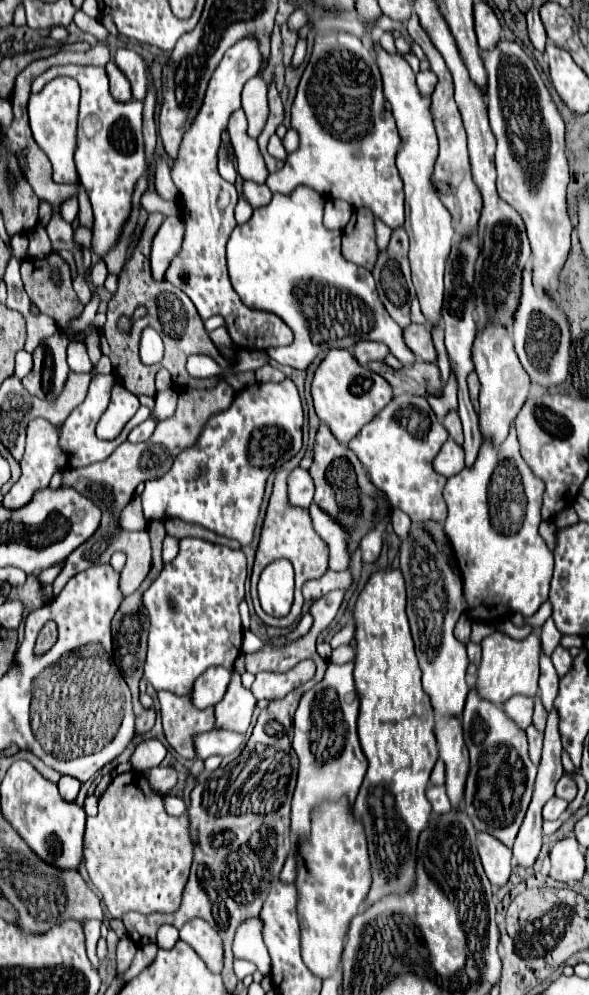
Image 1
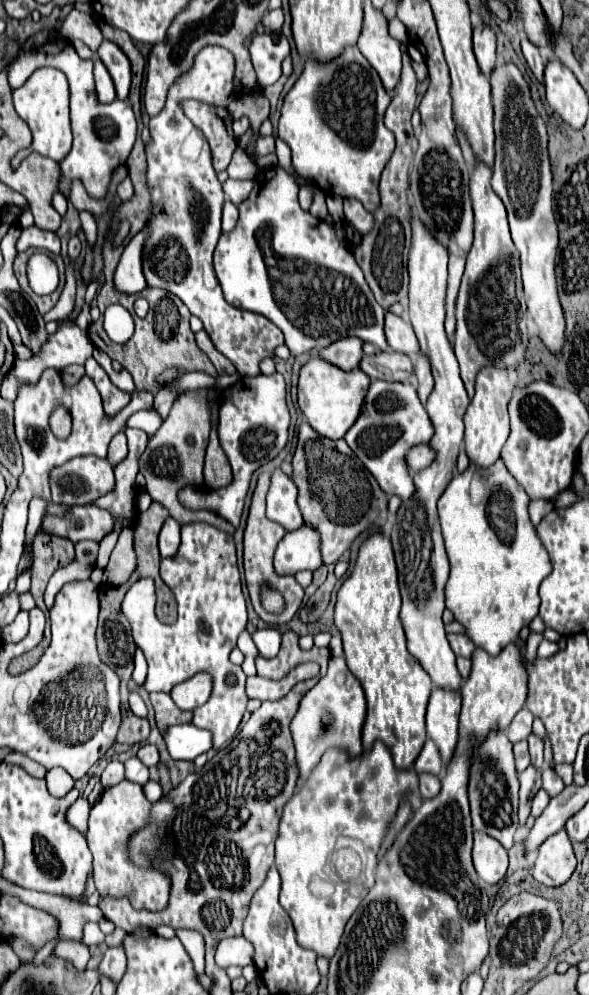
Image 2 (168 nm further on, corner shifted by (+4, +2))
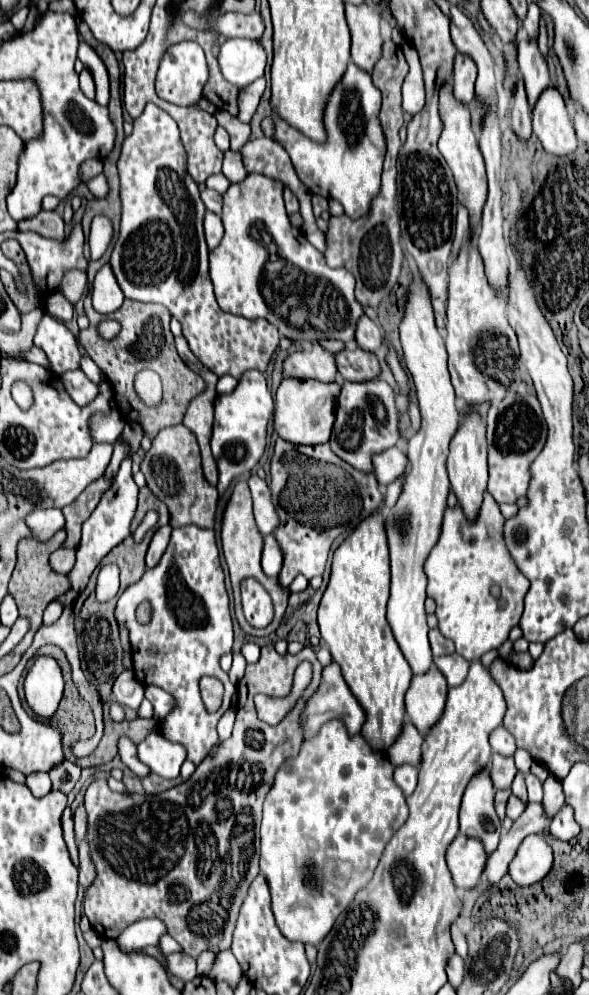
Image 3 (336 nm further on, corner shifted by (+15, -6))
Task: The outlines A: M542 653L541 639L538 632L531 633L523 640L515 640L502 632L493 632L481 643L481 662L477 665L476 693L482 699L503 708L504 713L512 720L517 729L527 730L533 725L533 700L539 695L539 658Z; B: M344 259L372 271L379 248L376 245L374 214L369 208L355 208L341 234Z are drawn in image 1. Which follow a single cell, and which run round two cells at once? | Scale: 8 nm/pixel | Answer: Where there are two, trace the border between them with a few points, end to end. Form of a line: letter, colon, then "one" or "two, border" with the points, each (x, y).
A: two, border (532, 699), (529, 696), (517, 694), (510, 697), (502, 706)
B: one

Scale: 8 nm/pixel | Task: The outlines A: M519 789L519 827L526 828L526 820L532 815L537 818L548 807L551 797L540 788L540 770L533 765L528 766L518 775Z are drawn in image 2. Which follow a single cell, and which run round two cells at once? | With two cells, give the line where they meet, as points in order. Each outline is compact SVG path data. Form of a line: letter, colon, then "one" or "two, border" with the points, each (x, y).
A: two, border (539, 787), (531, 797), (531, 814)

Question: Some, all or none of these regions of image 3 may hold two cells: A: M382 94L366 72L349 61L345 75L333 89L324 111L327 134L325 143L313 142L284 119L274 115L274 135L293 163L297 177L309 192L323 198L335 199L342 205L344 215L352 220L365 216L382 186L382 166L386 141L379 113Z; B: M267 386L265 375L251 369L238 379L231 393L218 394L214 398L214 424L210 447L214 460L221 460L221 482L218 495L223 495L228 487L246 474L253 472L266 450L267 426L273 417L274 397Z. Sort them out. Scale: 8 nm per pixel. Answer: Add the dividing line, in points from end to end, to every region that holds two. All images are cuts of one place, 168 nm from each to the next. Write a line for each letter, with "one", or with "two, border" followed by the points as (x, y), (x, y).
A: one
B: one

